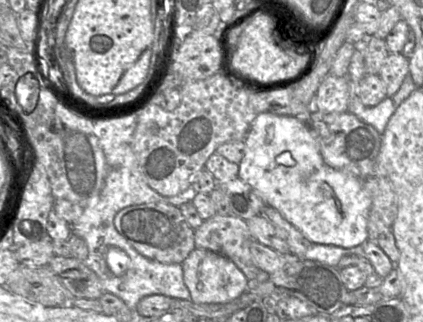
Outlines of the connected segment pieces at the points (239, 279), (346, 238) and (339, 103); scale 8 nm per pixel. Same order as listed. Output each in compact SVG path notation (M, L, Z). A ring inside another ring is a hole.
M195 248L181 263L183 280L196 304L230 302L249 289L249 280L237 265L226 256L207 249Z
M259 113L244 138L244 156L239 163L238 177L261 196L266 205L278 210L311 243L352 248L368 240L368 217L371 197L360 181L323 160L318 143L304 117Z
M329 74L319 85L312 109L321 112L348 111L349 80L346 76Z

